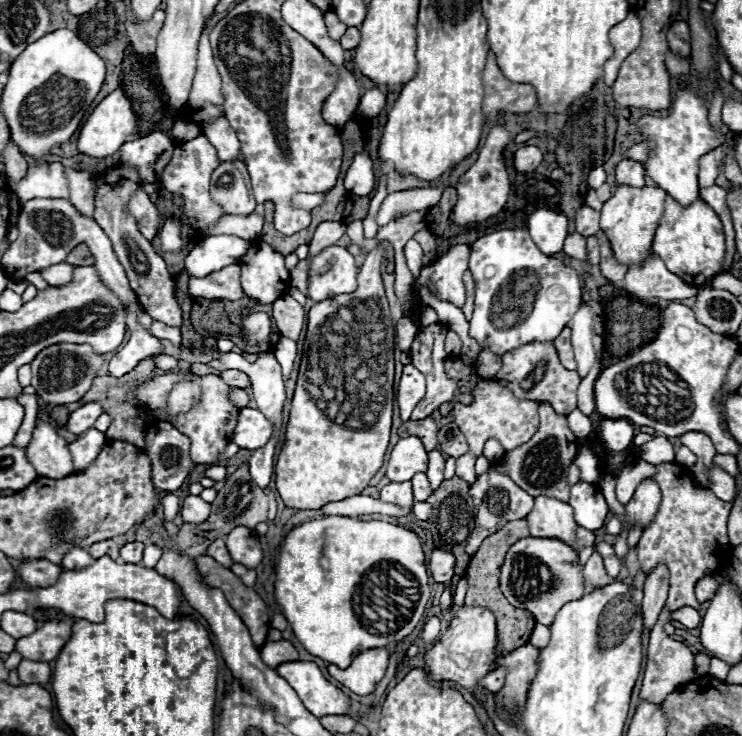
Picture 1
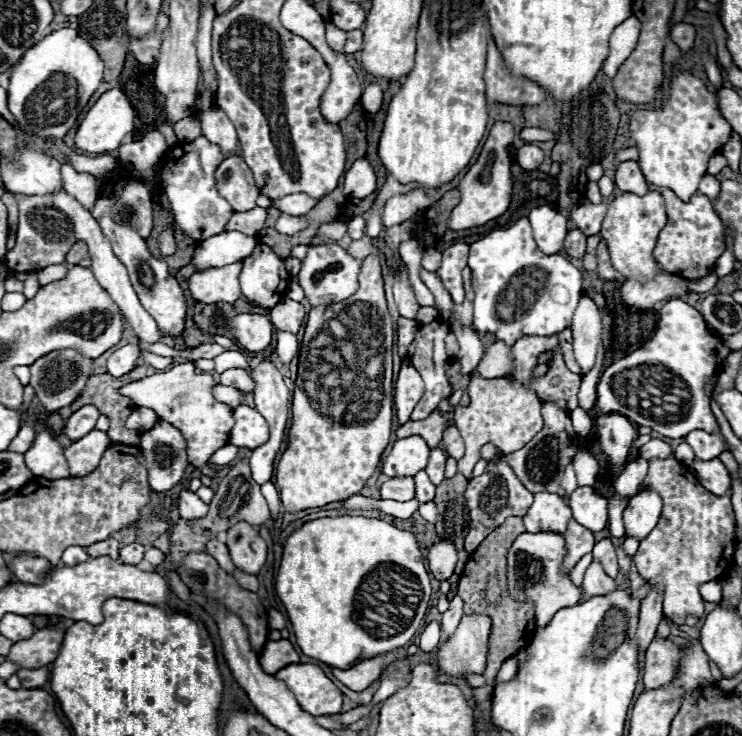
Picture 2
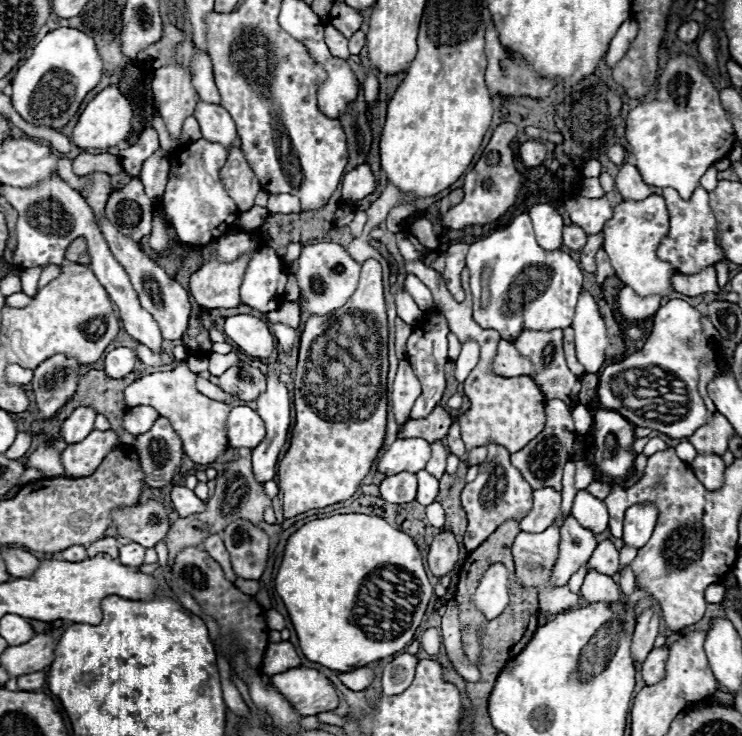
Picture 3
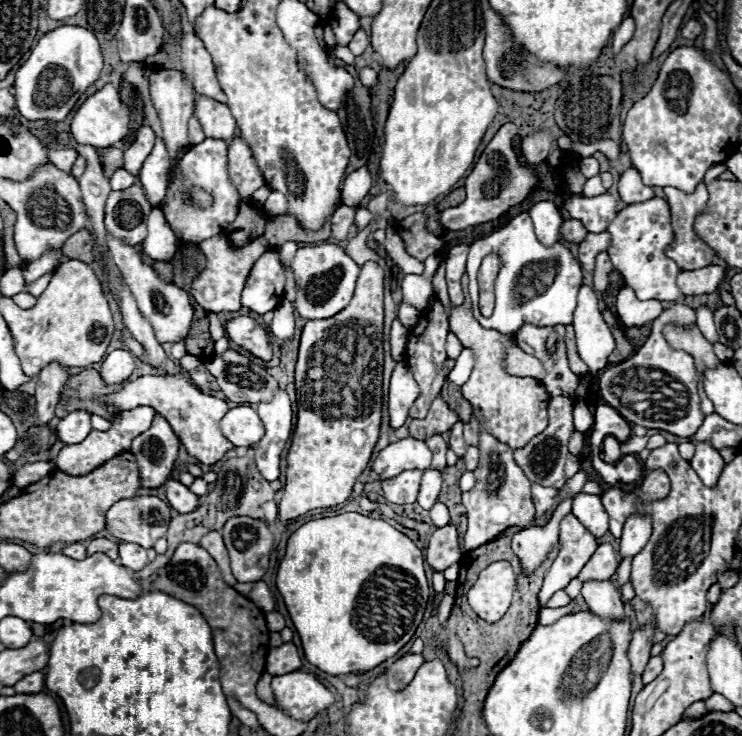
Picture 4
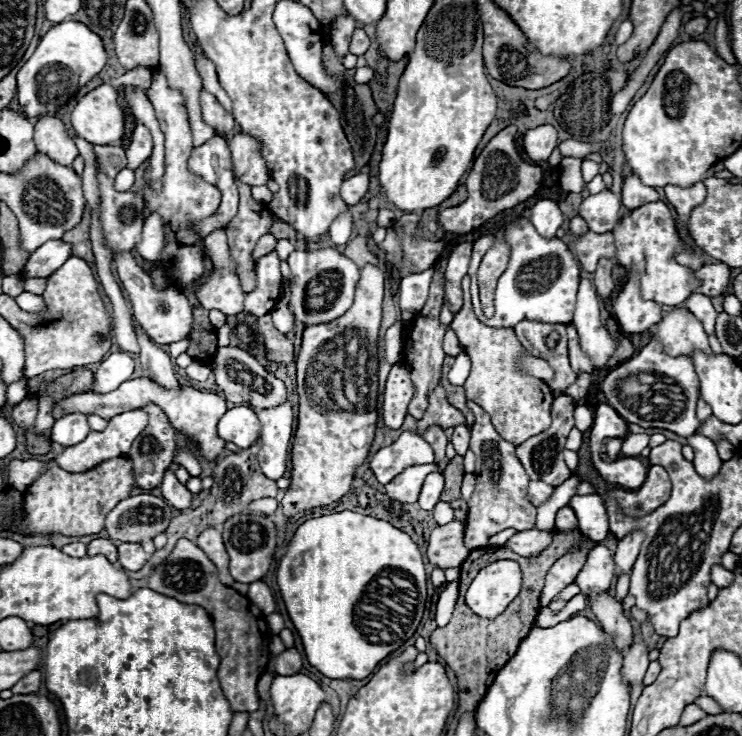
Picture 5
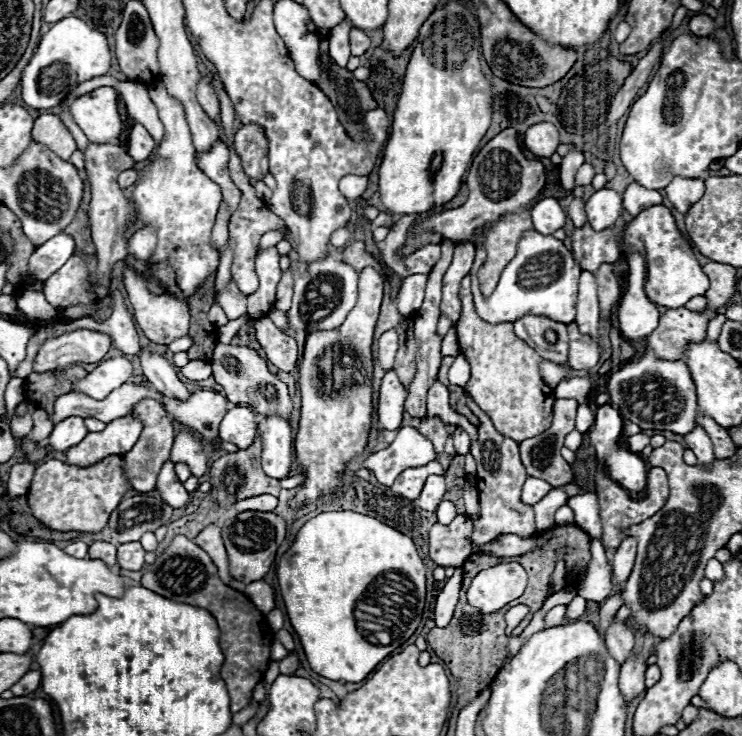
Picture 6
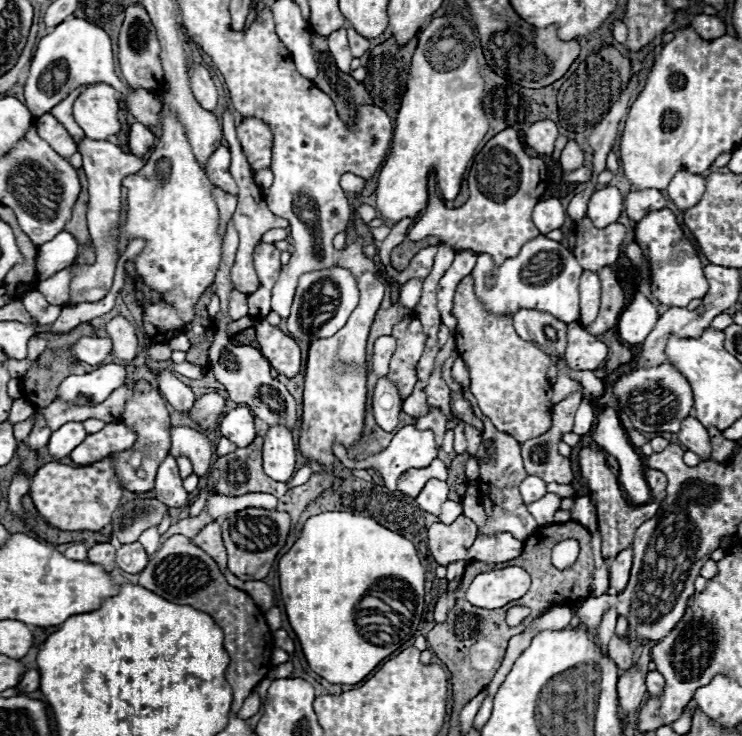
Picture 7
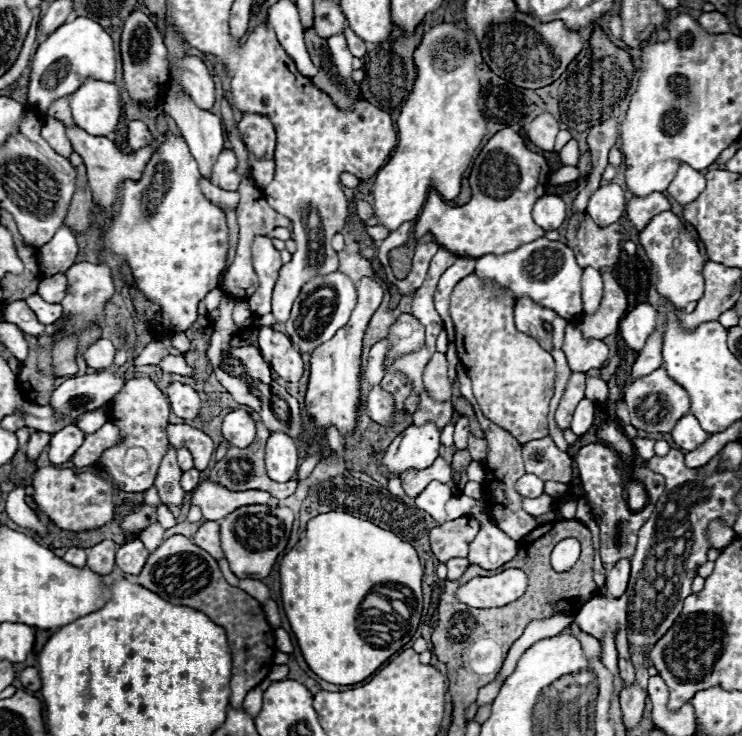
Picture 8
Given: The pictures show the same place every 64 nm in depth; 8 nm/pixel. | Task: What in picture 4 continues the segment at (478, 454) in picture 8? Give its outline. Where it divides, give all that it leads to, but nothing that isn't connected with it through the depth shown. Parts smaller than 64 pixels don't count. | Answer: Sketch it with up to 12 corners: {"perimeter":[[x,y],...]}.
{"perimeter":[[436,396],[428,416],[412,420],[410,436],[444,434],[458,414]]}

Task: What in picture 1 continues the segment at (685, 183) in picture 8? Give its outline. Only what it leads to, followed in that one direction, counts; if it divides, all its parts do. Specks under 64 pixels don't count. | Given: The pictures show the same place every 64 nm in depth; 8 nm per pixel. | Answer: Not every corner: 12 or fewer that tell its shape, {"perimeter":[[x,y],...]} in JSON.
{"perimeter":[[666,196],[652,252],[692,286],[720,274],[724,230]]}

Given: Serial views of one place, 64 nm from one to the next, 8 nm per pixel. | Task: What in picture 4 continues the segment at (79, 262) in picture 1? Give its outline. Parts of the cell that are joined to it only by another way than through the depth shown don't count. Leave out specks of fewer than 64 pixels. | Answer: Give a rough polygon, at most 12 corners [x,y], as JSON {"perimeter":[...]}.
{"perimeter":[[90,232],[72,234],[62,252],[68,258],[94,262]]}

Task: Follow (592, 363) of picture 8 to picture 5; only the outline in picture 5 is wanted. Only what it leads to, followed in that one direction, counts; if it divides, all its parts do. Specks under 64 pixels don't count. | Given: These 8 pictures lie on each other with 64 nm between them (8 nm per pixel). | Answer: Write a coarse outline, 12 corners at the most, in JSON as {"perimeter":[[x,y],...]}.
{"perimeter":[[568,324],[570,366],[576,374],[594,372],[590,356],[580,348],[576,328]]}

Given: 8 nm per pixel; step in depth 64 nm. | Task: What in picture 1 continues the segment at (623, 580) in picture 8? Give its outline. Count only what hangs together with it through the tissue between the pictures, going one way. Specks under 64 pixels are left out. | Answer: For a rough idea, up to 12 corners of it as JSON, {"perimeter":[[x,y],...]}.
{"perimeter":[[650,478],[626,504],[628,526],[648,528],[662,502]]}

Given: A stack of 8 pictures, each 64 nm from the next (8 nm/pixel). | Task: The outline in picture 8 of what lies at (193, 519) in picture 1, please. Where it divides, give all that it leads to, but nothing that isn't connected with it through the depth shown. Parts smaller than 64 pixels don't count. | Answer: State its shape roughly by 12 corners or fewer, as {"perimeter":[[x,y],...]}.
{"perimeter":[[176,448],[160,462],[154,482],[162,504],[182,504],[182,470],[176,462]]}

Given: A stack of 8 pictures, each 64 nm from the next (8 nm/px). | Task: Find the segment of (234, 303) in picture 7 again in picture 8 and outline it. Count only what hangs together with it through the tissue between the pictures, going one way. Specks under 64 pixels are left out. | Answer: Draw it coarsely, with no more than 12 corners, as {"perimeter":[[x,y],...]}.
{"perimeter":[[236,300],[234,322],[242,326],[254,314],[246,300]]}

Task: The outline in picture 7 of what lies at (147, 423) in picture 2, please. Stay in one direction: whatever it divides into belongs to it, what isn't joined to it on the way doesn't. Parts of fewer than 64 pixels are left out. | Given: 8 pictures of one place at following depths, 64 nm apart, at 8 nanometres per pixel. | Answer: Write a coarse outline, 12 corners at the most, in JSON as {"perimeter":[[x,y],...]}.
{"perimeter":[[120,422],[88,434],[72,450],[78,466],[100,462],[128,450],[136,432]]}

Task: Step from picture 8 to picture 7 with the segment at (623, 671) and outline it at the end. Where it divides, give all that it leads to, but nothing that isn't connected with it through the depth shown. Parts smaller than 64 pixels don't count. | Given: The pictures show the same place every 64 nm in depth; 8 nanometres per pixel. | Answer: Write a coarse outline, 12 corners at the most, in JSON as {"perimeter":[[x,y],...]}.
{"perimeter":[[618,636],[608,652],[620,672],[632,668],[632,642]]}

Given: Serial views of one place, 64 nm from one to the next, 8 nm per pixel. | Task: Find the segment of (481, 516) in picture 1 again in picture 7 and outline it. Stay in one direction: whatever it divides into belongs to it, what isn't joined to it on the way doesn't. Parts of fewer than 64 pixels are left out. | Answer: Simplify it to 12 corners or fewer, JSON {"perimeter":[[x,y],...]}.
{"perimeter":[[480,412],[484,422],[480,496],[486,532],[518,540],[538,524],[520,496],[526,470],[520,444]]}

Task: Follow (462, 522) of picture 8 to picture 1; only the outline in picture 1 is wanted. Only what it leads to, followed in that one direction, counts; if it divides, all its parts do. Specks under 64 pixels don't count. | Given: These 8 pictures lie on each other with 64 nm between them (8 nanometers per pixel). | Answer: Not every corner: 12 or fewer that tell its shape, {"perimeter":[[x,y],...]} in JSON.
{"perimeter":[[432,550],[430,572],[436,582],[448,584],[454,576],[452,552]]}

